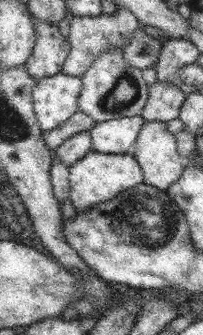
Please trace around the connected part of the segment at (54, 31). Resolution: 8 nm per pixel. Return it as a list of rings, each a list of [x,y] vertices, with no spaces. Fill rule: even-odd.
[[[32,17],[35,44],[31,56],[23,64],[26,71],[38,82],[47,76],[58,75],[71,51],[71,44],[60,36],[56,23],[44,22]]]

